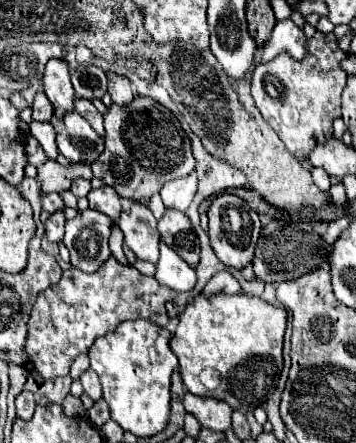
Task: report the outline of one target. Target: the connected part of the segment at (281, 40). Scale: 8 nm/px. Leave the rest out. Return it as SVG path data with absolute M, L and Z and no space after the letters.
M292 19L278 21L272 29L270 39L262 47L262 61L272 61L280 53L290 53L294 59L306 57L308 39L300 27L292 23Z

